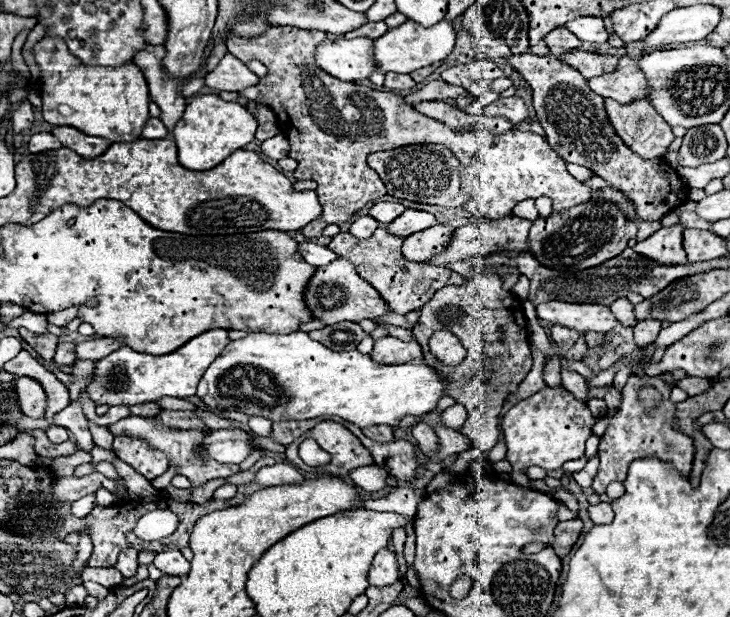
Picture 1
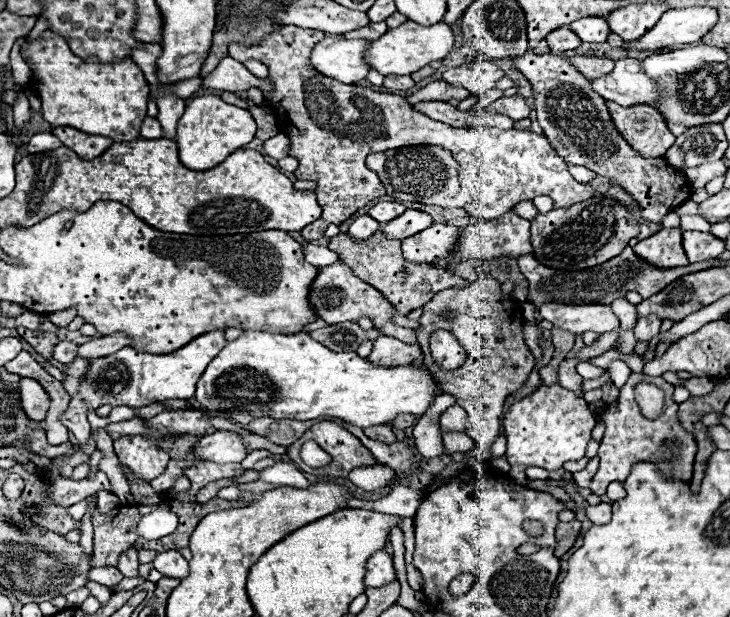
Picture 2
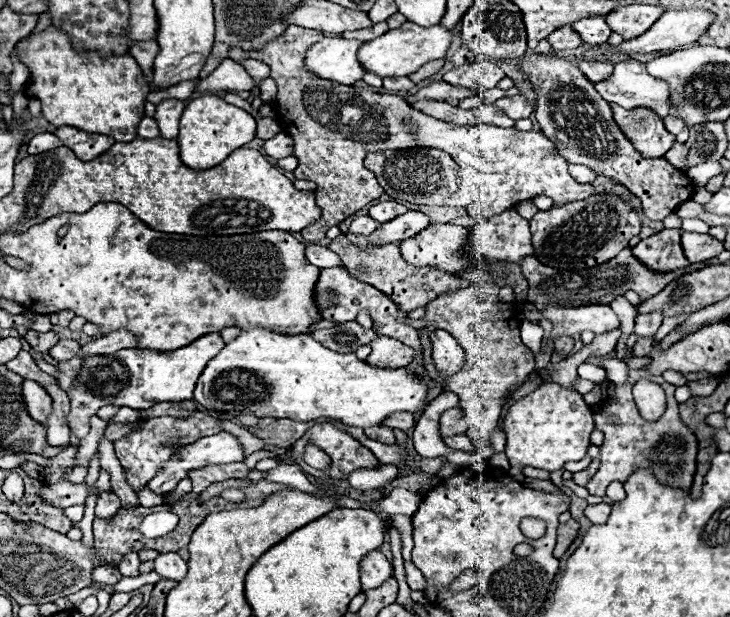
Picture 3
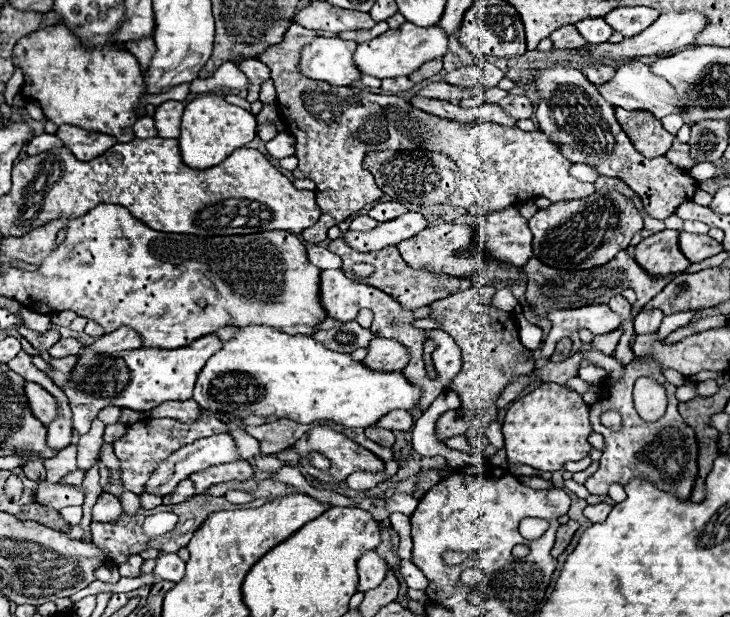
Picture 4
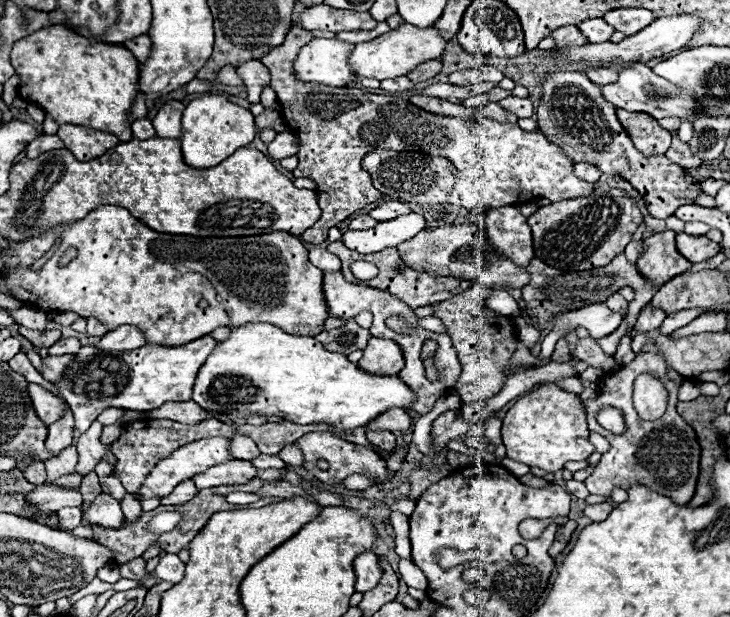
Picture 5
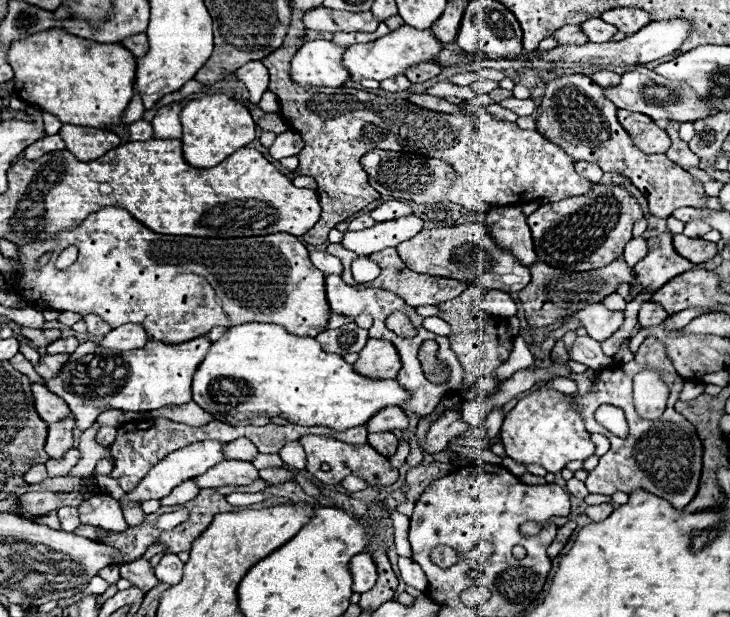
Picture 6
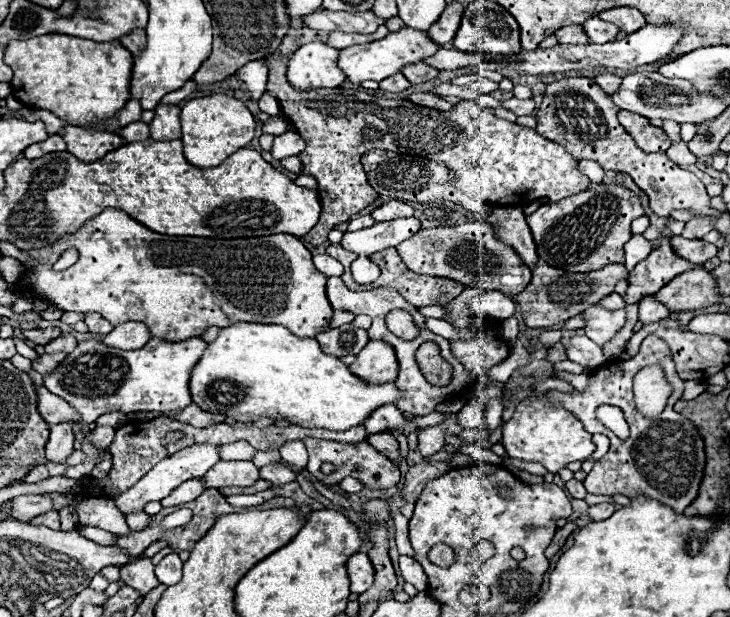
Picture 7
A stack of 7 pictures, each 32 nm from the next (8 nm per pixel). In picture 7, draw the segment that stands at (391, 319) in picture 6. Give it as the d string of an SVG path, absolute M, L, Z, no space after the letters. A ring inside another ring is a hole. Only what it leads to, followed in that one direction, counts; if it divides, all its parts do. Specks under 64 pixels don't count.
M394 310L386 316L386 326L390 332L394 332L400 338L416 338L418 336L418 328L414 326L412 318L408 312L404 310Z

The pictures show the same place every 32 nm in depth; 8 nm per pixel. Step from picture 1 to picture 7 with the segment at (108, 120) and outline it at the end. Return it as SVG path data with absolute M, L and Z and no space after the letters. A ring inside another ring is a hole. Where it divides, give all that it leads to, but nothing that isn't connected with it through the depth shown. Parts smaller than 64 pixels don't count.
M42 34L28 40L12 40L6 48L6 64L14 70L12 92L28 108L50 110L60 120L74 126L98 124L114 118L130 98L132 78L132 54L120 42L94 42L68 34Z

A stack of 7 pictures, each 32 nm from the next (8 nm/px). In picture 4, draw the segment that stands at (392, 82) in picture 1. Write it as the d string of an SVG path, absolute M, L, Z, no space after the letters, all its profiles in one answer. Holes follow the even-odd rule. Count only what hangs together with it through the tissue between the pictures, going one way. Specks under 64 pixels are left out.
M408 76L386 78L386 80L382 80L382 88L388 90L388 92L394 92L394 94L398 94L398 92L406 92L406 90L410 90L412 86L414 86L414 82L408 80Z

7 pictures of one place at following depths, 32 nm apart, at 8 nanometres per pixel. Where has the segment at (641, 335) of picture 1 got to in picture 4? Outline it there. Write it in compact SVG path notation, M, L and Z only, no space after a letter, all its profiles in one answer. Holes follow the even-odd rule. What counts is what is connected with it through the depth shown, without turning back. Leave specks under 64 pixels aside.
M658 310L640 312L634 318L634 330L636 330L636 334L654 334L654 332L658 332L662 318L664 318L664 314L658 312Z

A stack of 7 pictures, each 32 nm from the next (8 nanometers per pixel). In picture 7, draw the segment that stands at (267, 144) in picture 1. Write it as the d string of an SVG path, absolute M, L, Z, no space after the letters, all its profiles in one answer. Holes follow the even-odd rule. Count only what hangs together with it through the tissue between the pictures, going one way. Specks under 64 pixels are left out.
M284 132L280 136L274 138L274 146L270 150L270 154L276 158L276 160L282 160L282 158L288 158L288 156L298 156L302 150L304 150L304 140L300 134L296 132Z

